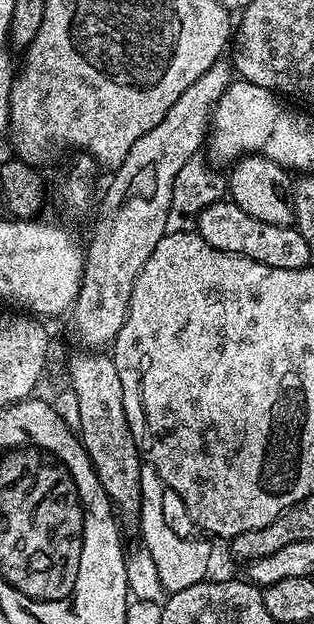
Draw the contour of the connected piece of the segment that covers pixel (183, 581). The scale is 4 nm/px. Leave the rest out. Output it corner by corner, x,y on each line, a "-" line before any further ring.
143,465
140,472
140,496
142,507
138,513
136,524
142,528
141,545
150,553
156,564
156,572
160,575
160,584
164,584
167,595
180,592
184,588
192,588
192,584
203,581
210,570
210,546
202,538
185,538
170,527
166,519
166,485
160,480
156,468

